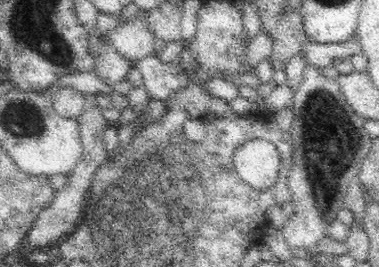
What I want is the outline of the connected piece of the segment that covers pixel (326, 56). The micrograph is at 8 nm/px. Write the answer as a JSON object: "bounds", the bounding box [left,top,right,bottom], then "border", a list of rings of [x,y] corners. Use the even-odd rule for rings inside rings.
{"bounds":[302,37,363,67],"border":[[[351,37],[345,43],[307,43],[302,46],[302,53],[311,65],[317,67],[333,66],[335,61],[349,58],[353,55],[363,55],[359,37]]]}

